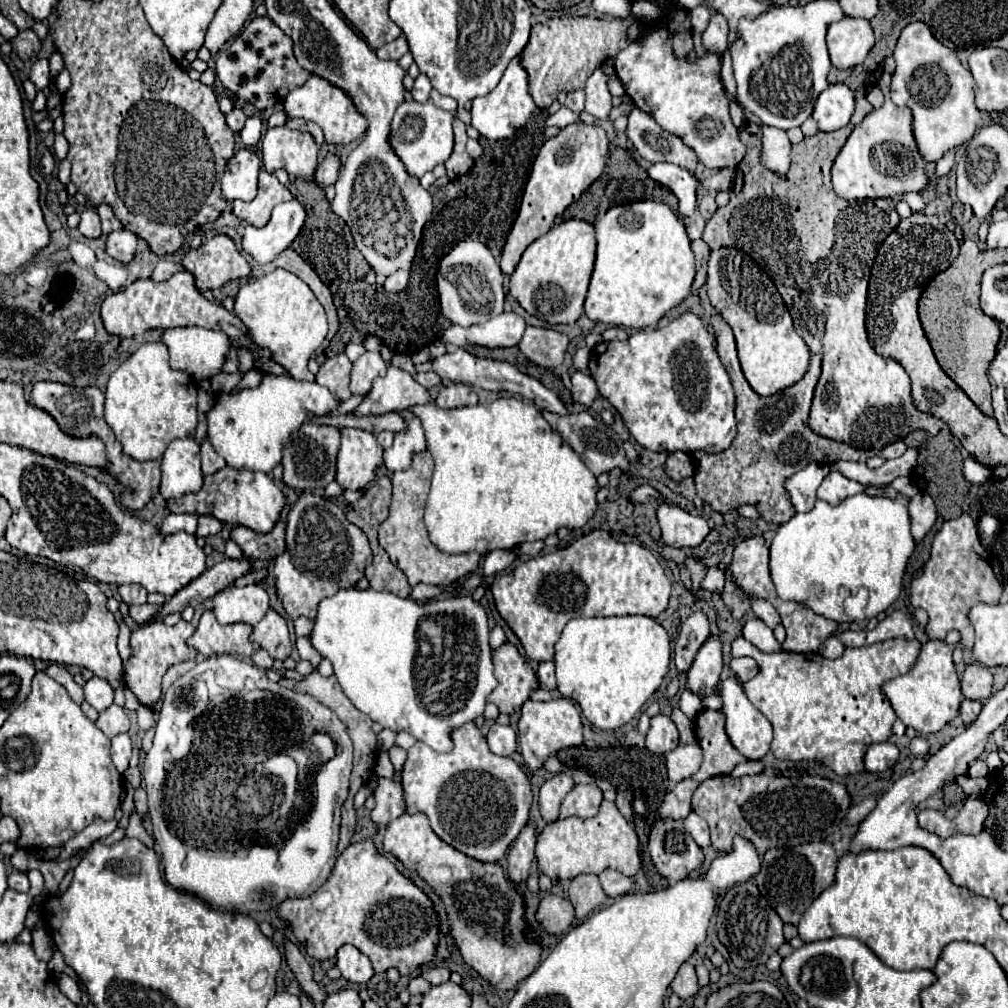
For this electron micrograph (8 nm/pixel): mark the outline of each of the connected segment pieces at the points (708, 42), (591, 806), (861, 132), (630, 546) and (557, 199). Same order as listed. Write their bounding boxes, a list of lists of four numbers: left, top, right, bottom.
[[703,13,729,55],[561,783,603,819],[833,72,929,199],[491,529,671,661],[501,123,609,275]]

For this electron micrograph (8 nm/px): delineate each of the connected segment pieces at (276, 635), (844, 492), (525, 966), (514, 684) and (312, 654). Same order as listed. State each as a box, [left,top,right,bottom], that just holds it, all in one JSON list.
[[251,609,291,659],[817,471,867,505],[383,813,541,989],[489,641,539,713],[297,637,323,669]]

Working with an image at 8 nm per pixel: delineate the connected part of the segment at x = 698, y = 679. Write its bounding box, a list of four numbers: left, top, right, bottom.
[687,637,723,697]

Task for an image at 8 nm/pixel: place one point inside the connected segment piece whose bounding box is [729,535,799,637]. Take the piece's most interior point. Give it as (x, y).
(749, 568)

